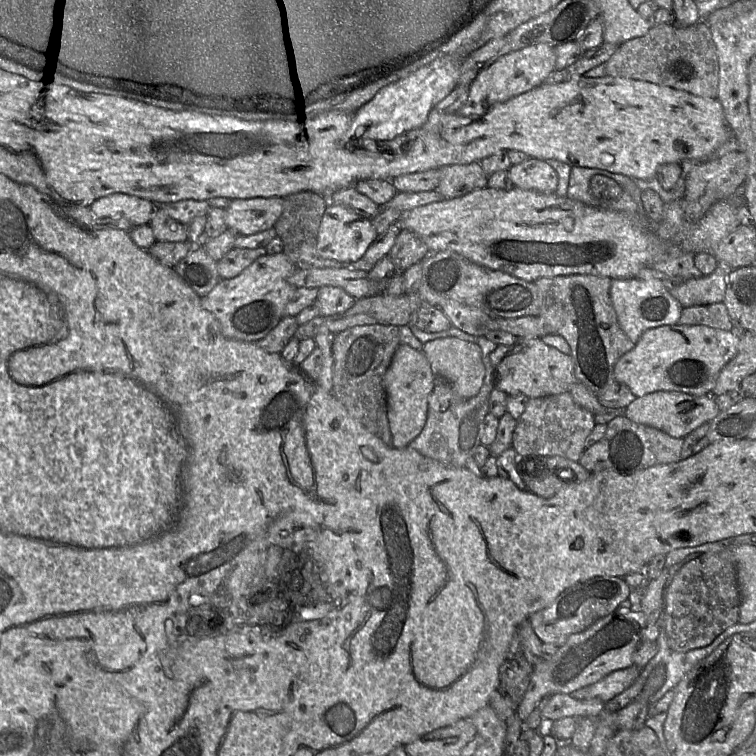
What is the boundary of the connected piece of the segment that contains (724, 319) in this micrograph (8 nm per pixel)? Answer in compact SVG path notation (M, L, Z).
M724 302L683 308L678 323L683 325L705 325L726 331L732 331L734 328Z

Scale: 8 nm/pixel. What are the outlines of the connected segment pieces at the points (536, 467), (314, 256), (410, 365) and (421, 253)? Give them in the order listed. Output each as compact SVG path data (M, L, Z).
M550 456L544 457L533 465L533 461L536 460L536 457L525 457L522 459L522 465L519 459L517 464L519 465L519 474L528 490L543 498L551 498L566 484L582 482L591 475L591 472L586 470L586 477L578 480L573 480L573 478L563 480L558 476L557 471L560 472L561 467L567 467L571 460L561 456Z
M300 190L283 197L283 210L273 228L283 242L283 253L298 269L350 268L369 272L373 265L363 257L356 262L338 262L321 257L317 253L317 235L328 199L313 191Z
M400 344L384 376L387 416L392 434L392 446L407 448L422 432L428 413L428 397L436 383L436 376L421 350Z
M401 229L388 256L396 266L398 274L423 261L429 254L428 247L416 234L408 229Z

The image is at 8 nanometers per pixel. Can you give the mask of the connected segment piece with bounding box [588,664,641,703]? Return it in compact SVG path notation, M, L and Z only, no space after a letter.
M634 664L620 670L613 671L601 680L588 686L589 698L600 699L607 703L615 696L629 688L639 677L641 669Z

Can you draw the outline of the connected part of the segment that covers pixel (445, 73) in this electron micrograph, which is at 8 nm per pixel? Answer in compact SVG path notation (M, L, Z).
M448 54L439 55L408 76L382 88L354 114L349 130L343 135L343 146L377 152L379 143L376 141L391 140L421 127L427 121L430 111L457 86L462 60Z

